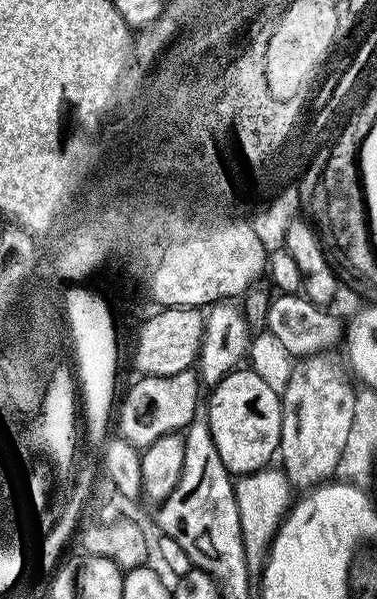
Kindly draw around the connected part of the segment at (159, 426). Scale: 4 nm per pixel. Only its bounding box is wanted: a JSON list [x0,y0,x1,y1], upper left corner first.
[116,368,204,451]

